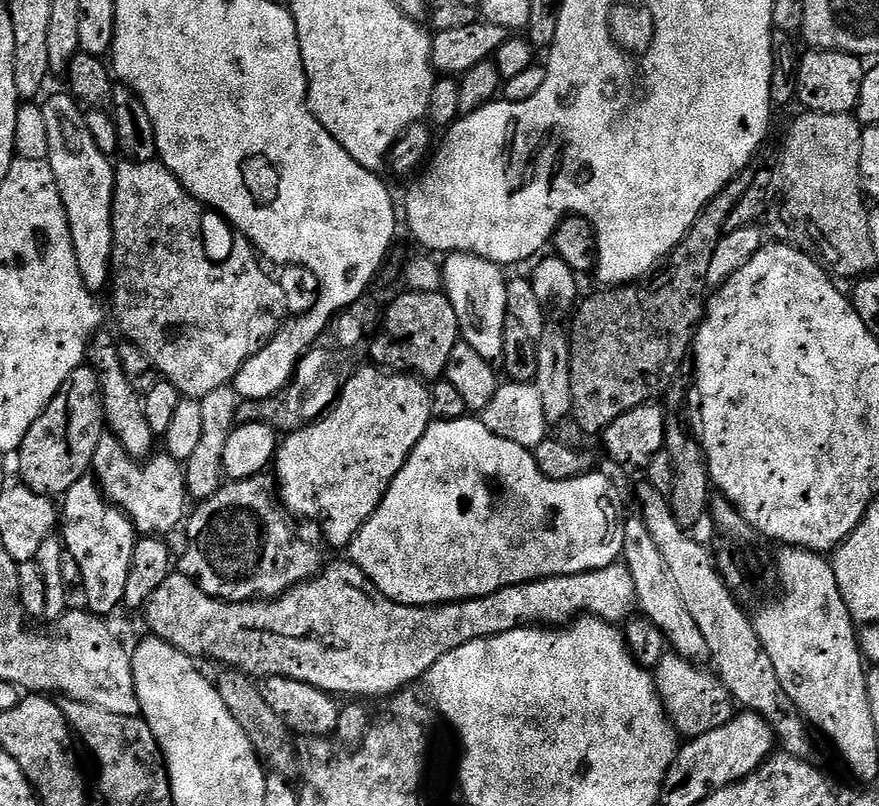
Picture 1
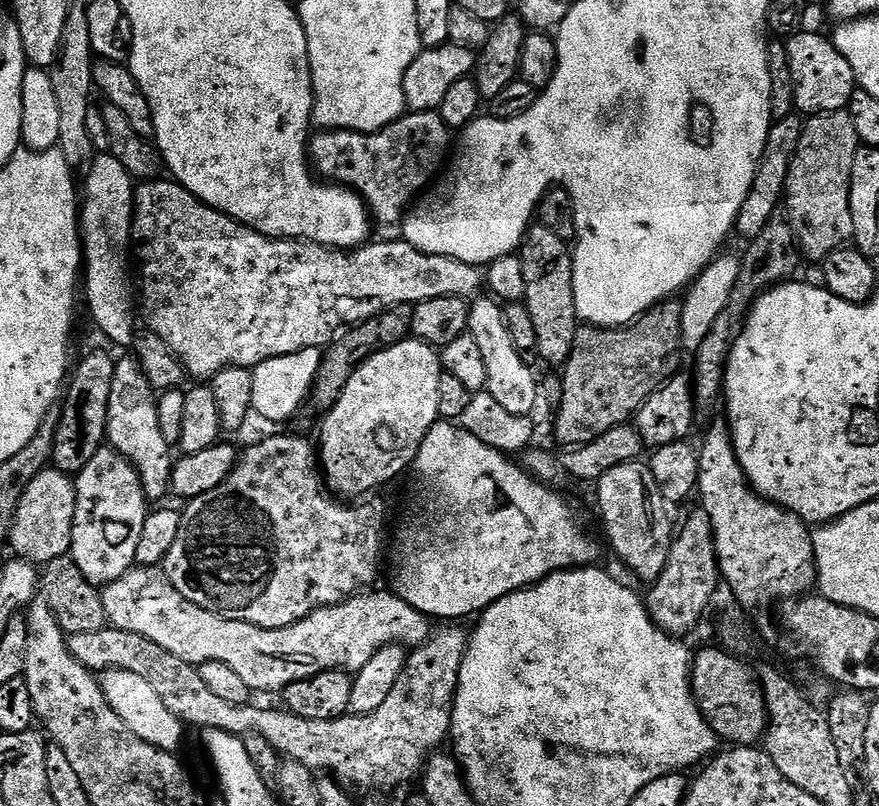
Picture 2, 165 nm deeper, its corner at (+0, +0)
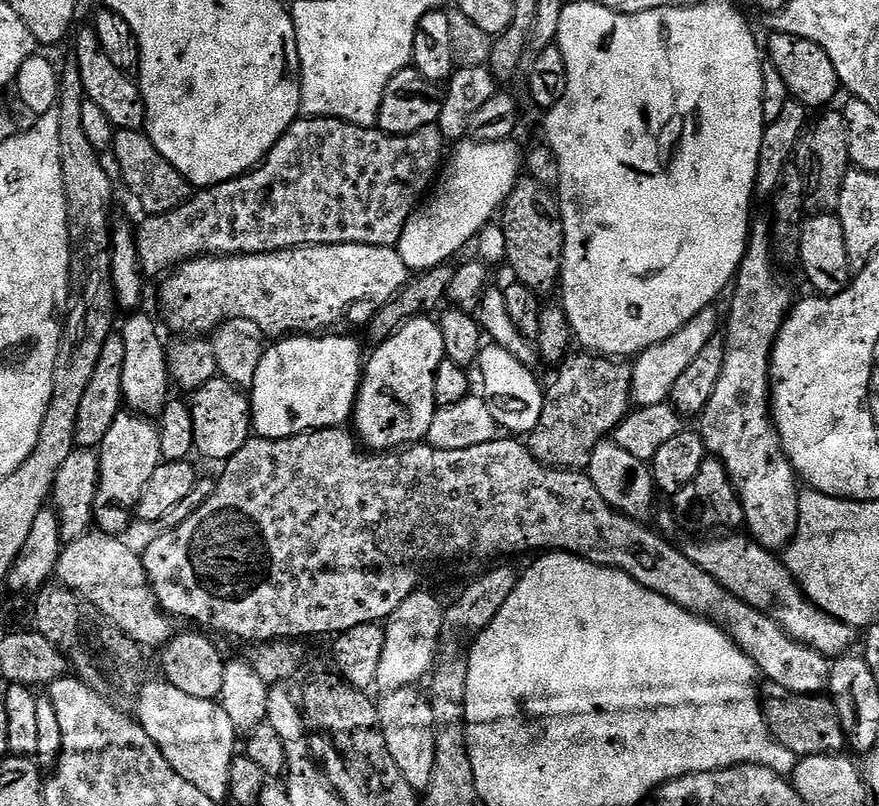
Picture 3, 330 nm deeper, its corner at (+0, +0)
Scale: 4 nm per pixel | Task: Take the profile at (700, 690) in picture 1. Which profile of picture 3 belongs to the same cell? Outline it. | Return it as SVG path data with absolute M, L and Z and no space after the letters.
M765 683L762 688L762 707L764 718L768 721L768 729L793 756L824 758L829 754L836 754L832 752L845 751L846 739L842 722L834 702L827 695L803 696L793 694L777 684Z

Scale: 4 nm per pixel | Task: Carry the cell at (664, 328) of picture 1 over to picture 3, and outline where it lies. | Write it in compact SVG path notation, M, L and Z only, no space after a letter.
M603 354L591 355L569 355L559 365L556 381L549 388L547 385L543 393L540 417L526 443L534 458L547 468L584 472L600 441L615 433L633 407L632 364L617 362Z

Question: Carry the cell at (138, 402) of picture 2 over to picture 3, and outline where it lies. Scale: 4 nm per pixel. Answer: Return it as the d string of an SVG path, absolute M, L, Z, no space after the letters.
M132 314L124 324L124 329L119 329L126 354L122 369L122 398L123 407L133 414L145 418L159 417L160 411L167 406L170 399L170 381L168 378L168 349L166 340L160 337L156 324L148 316Z

